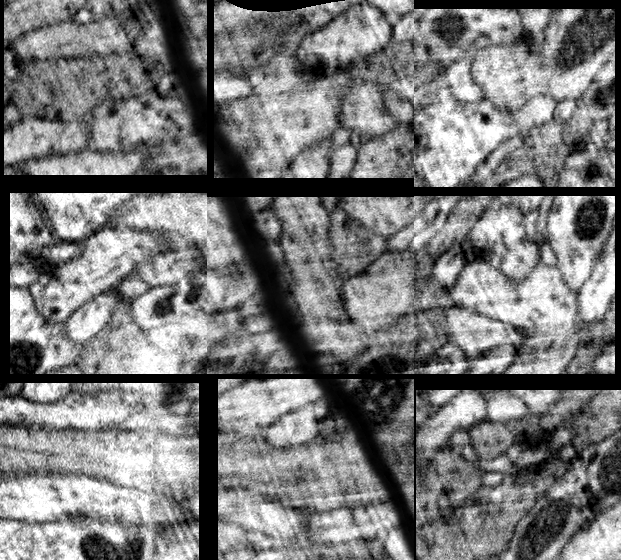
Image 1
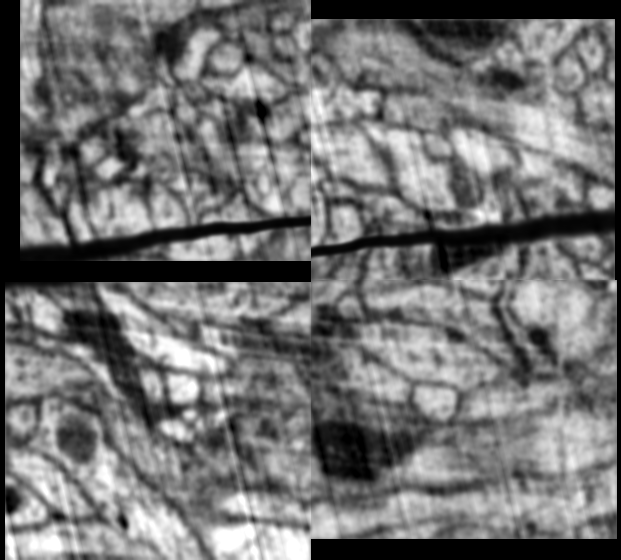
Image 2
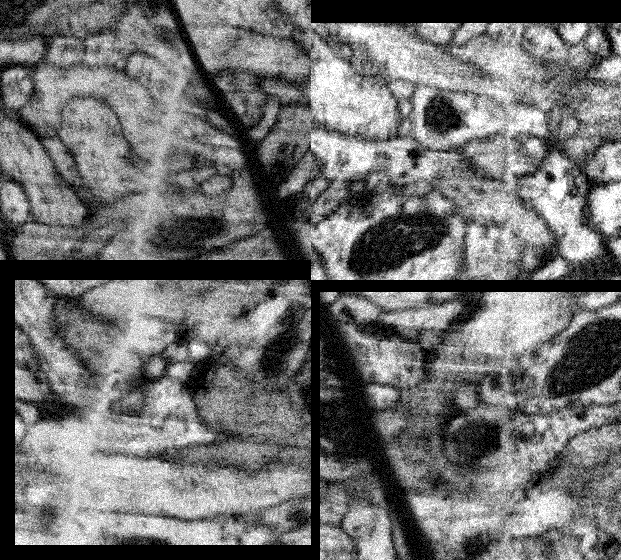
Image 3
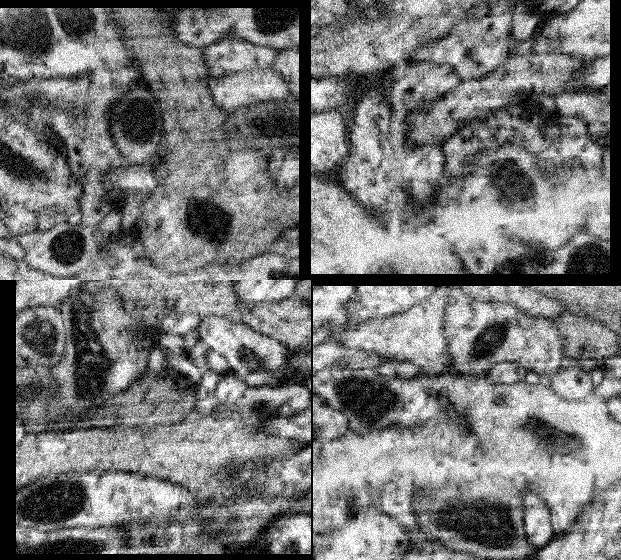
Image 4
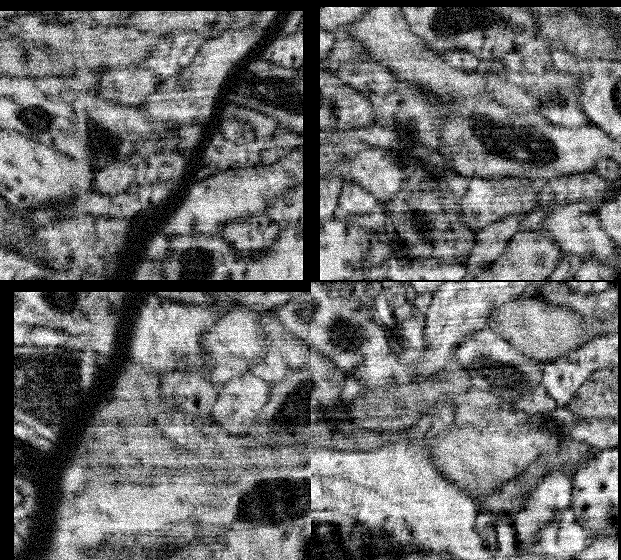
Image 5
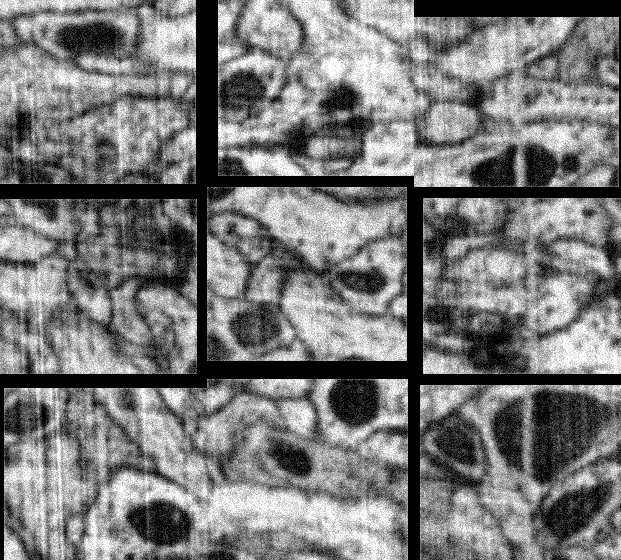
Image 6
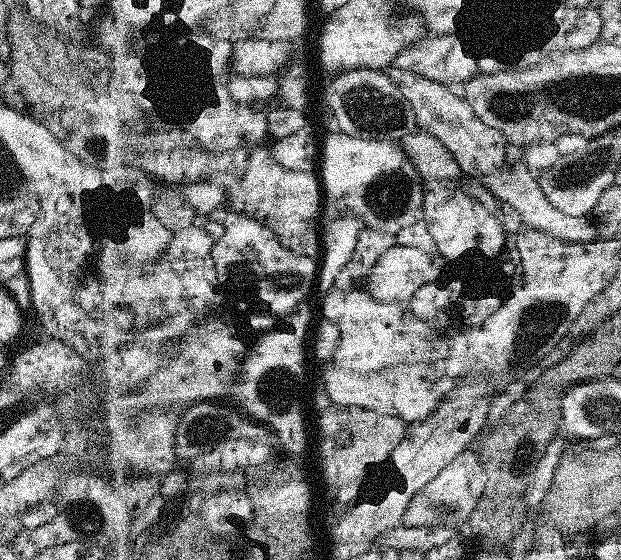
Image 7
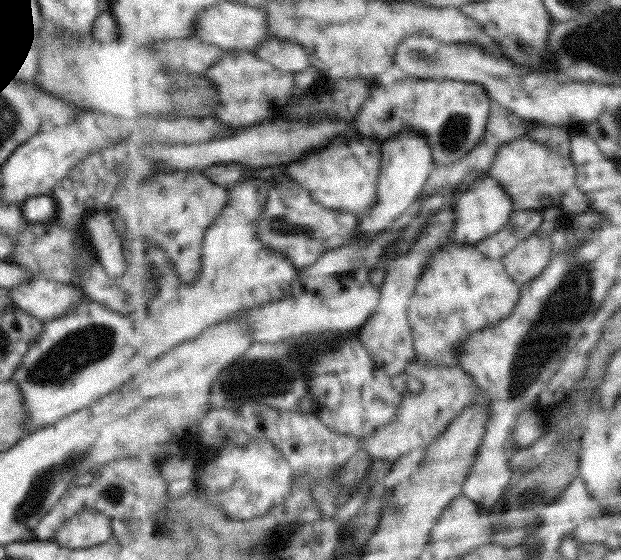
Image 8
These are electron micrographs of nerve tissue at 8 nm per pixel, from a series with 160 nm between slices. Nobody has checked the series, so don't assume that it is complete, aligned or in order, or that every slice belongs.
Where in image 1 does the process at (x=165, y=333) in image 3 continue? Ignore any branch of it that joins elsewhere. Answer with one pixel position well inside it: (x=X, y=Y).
(x=504, y=406)

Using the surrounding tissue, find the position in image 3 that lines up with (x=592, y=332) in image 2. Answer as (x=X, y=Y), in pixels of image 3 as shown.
(x=541, y=355)

